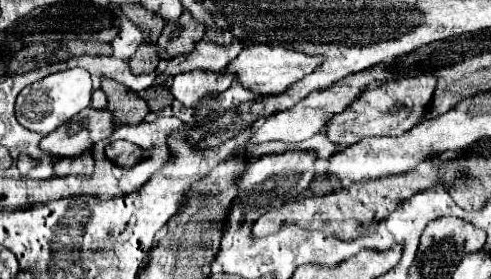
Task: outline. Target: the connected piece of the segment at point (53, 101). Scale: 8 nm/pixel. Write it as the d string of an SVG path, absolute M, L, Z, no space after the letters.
M71 68L65 72L51 74L31 86L27 86L19 96L17 96L17 120L21 126L29 128L31 132L41 132L49 134L57 126L65 124L71 120L71 116L79 114L83 108L91 104L91 74L83 68Z

